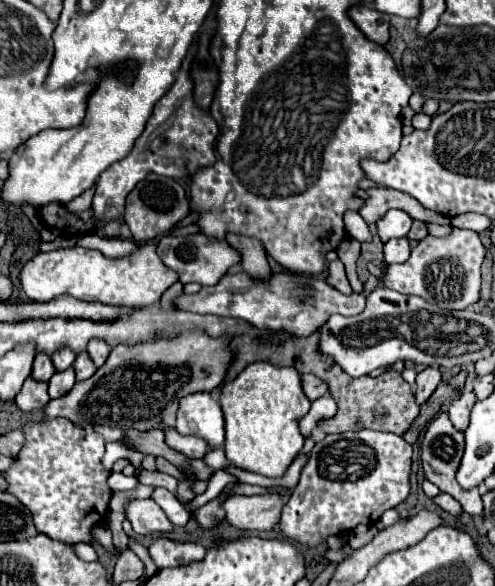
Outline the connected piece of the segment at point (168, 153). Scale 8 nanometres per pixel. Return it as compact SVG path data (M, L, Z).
M192 49L184 59L174 85L154 105L154 111L146 123L146 129L136 139L130 155L100 175L94 203L92 203L92 209L98 219L108 221L108 219L120 217L120 211L124 207L128 193L150 173L172 177L172 179L184 179L184 177L196 175L198 169L202 167L214 165L216 161L214 141L218 135L218 125L210 117L210 111L204 111L198 103L194 103L194 81L190 79L190 73L188 73L194 51L196 49Z

